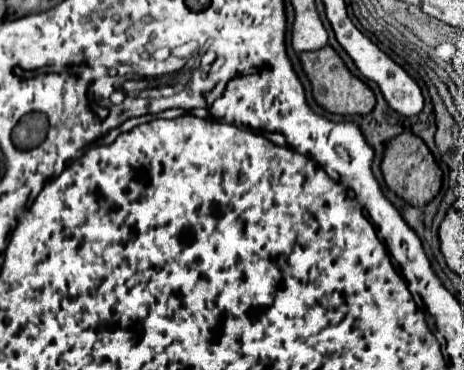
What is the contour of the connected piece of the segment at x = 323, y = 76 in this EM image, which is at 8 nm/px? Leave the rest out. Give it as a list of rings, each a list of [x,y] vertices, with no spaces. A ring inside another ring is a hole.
[[[324,46],[314,52],[302,52],[300,62],[302,62],[302,68],[304,68],[310,84],[312,84],[312,96],[318,106],[322,106],[324,110],[328,110],[332,114],[342,114],[342,116],[372,112],[372,108],[376,104],[374,92],[362,80],[358,80],[356,76],[352,76],[348,72],[342,58],[330,46]]]

